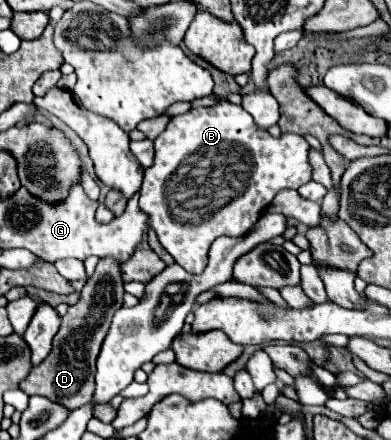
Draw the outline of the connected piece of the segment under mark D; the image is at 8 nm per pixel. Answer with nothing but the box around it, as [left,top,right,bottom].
[20,257,124,411]

